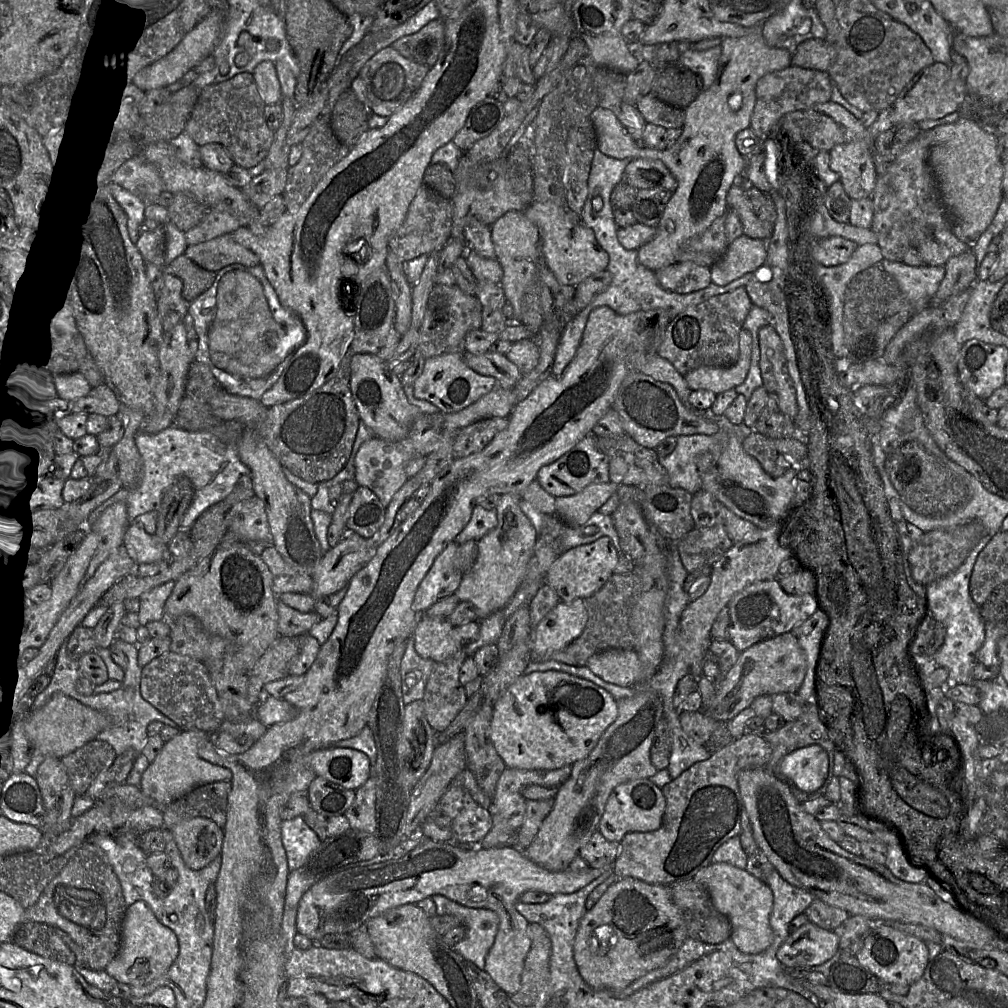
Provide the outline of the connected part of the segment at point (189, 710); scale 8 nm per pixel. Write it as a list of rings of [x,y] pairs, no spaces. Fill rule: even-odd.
[[[169,651],[142,668],[141,696],[163,715],[172,720],[181,731],[198,730],[208,734],[217,731],[224,721],[224,711],[217,691],[203,662]]]

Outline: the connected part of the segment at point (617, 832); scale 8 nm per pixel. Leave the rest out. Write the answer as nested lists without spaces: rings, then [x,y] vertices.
[[[642,778],[624,782],[617,785],[608,797],[598,830],[611,842],[621,842],[630,832],[655,831],[662,824],[665,808],[666,800],[662,789],[650,779]]]

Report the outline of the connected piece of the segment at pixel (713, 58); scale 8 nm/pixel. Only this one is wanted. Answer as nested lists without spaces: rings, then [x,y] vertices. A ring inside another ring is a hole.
[[[715,46],[704,51],[688,49],[681,54],[681,63],[701,75],[703,90],[707,90],[716,77],[721,53],[721,46]]]

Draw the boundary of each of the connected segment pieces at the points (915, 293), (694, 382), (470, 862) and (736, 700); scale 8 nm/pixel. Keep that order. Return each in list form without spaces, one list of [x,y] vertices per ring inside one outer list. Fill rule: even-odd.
[[[883,259],[880,265],[895,278],[916,313],[930,305],[946,272],[945,265],[909,266],[903,261],[896,262],[887,259]]]
[[[742,328],[739,337],[739,357],[736,363],[726,367],[700,366],[684,378],[691,390],[705,389],[720,394],[742,384],[749,372],[751,363],[752,337]]]
[[[424,837],[401,858],[342,869],[314,883],[299,901],[296,929],[297,933],[317,943],[327,934],[349,934],[391,908],[416,904],[434,895],[442,895],[466,907],[490,909],[497,913],[499,926],[486,956],[484,971],[507,995],[512,996],[520,989],[524,960],[531,947],[529,923],[515,908],[520,896],[529,890],[550,896],[571,894],[605,871],[607,869],[587,868],[582,872],[569,869],[551,872],[529,860],[512,844],[463,850],[447,842]]]
[[[792,632],[762,640],[740,652],[734,666],[719,681],[711,706],[700,711],[718,722],[728,722],[742,710],[749,708],[758,696],[796,693],[805,673],[806,656],[799,645],[799,639]]]

